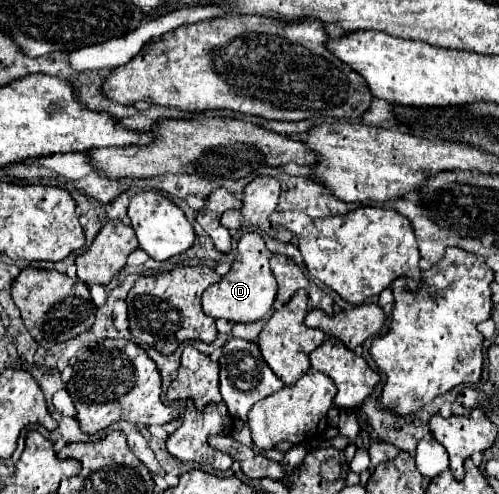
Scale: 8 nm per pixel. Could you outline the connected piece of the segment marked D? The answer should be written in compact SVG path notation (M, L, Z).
M246 232L238 240L238 254L232 262L232 268L218 284L204 290L202 294L202 308L212 318L224 318L230 322L256 322L262 320L266 314L272 312L272 304L276 298L276 284L274 274L268 266L270 252L258 232Z

